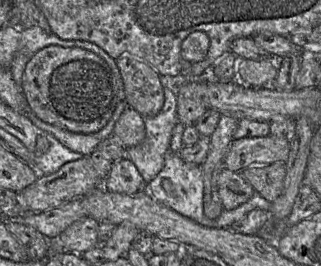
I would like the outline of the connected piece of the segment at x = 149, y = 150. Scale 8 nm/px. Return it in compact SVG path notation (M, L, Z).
M161 76L164 87L164 105L154 117L143 117L146 129L144 140L125 151L124 158L130 160L138 169L140 175L149 184L162 170L166 155L170 151L170 141L175 125L180 122L177 116L177 91L189 79L182 76Z

